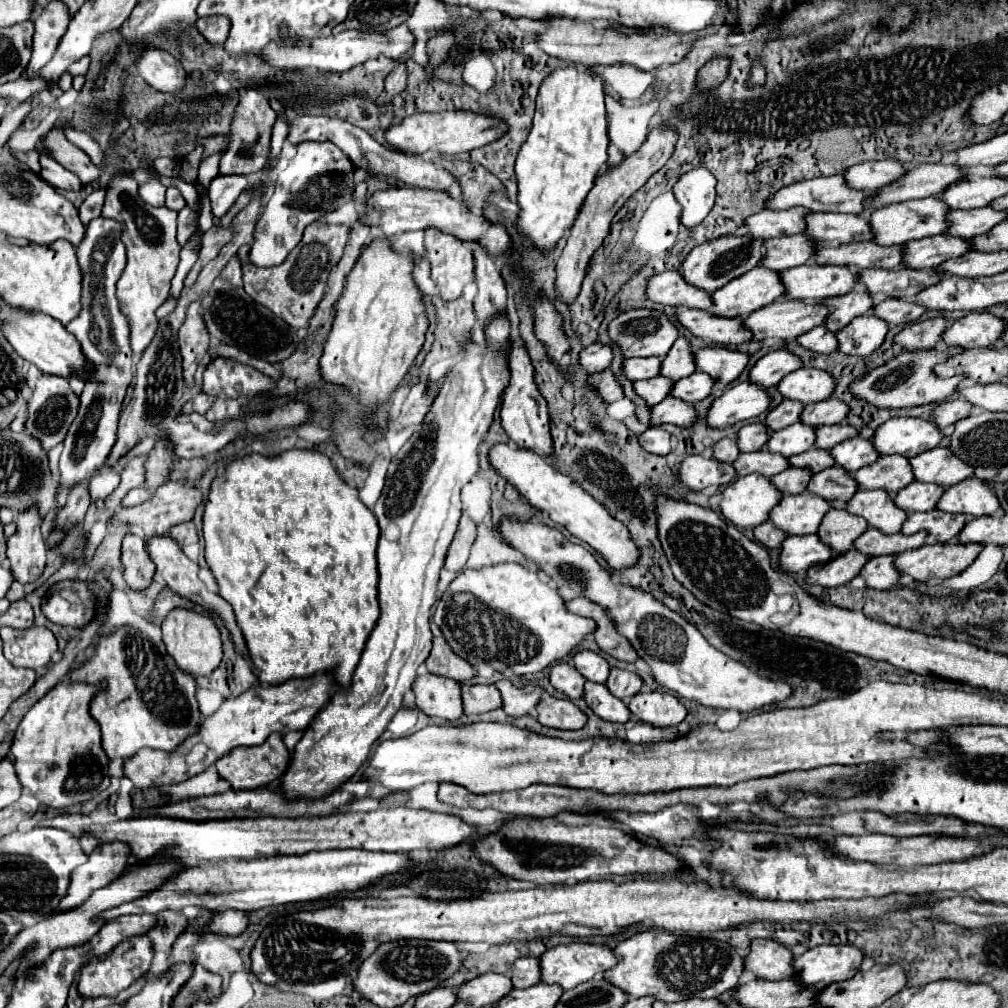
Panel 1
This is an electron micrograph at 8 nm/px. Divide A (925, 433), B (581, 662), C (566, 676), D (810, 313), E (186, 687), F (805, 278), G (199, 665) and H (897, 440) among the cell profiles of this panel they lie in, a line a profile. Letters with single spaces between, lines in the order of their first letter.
A H
B
C
D
E
F
G

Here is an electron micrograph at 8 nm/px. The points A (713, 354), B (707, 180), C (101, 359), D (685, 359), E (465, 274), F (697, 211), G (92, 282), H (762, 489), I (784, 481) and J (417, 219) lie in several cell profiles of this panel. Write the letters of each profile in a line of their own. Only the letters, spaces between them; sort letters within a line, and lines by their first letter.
A
B F
C G
D
E
H
I
J

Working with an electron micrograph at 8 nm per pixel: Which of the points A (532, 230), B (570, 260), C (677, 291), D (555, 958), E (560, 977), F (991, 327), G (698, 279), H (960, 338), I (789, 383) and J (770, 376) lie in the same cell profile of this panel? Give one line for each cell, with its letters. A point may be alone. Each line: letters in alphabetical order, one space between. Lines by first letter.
A
B
C
D E
F H
G
I
J

